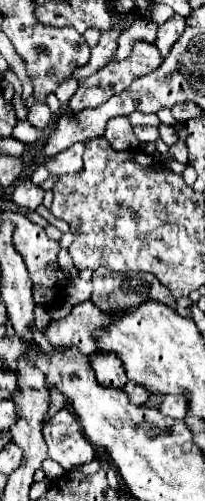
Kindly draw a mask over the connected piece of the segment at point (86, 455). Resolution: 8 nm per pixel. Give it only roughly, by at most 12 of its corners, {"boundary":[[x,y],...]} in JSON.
{"boundary":[[68,409],[44,425],[50,459],[66,473],[96,455]]}

